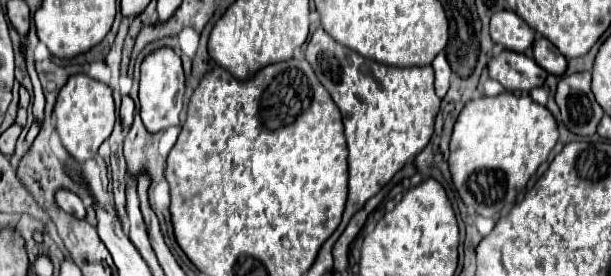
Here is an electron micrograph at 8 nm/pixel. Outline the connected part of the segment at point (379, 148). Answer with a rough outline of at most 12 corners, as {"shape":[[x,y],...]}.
{"shape":[[318,28],[306,60],[342,112],[340,228],[434,132],[432,66],[368,60]]}

